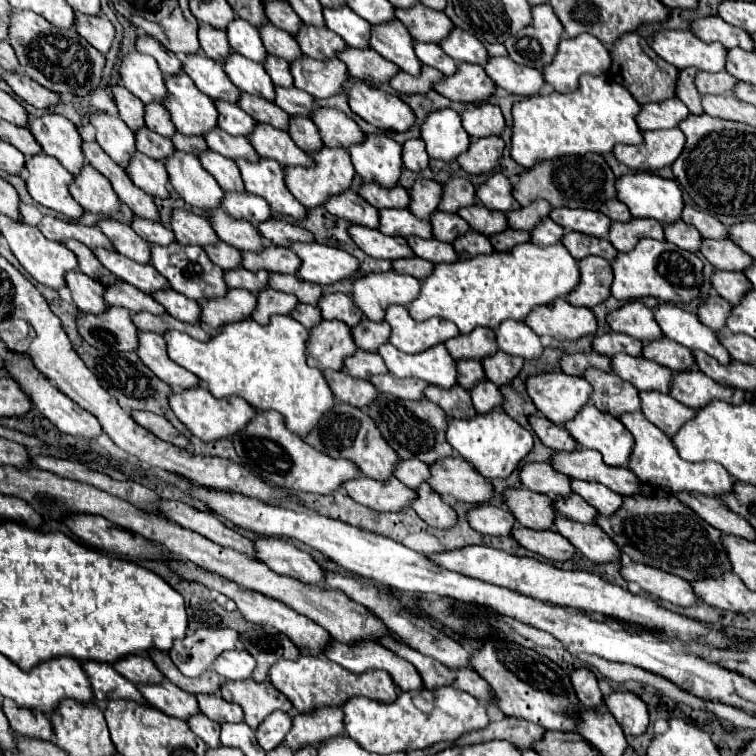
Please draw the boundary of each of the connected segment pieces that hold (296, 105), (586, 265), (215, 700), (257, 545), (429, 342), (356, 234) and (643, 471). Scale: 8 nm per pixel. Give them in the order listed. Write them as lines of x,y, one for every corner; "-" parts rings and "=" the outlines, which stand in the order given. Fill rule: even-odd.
274,86
274,92
276,92
276,98
274,98
274,104
280,106
286,114
290,116
296,116
296,114
302,114
302,116
310,116
312,112
312,102
314,98
298,88
284,88
284,86
=
586,256
582,262
578,262
580,280
578,288
566,296
566,300
572,306
584,306
594,308
596,304
604,302
610,296
610,284
612,284
612,268
610,262
602,260
600,256
=
196,694
198,706
202,710
202,714
206,714
210,720
214,722
242,722
244,720
244,712
238,704
226,702
220,694
=
260,536
254,540
254,552
260,562
282,576
302,580
304,584
322,584
324,574
318,562
298,546
282,538
=
398,304
386,308
384,320
392,328
388,342
408,354
422,352
426,348
432,348
434,344
442,344
444,340
450,340
460,334
458,328
454,328
454,324
450,324
448,320
430,318
424,322
416,322
410,318
406,308
=
352,224
348,228
348,232
350,232
350,238
354,240
354,244
372,258
396,260
396,258
414,256
410,252
410,246
406,244
406,240
402,236
386,236
386,234
378,232
378,230
358,226
358,224
=
626,412
626,414
620,416
620,422
634,436
634,448
632,448
630,458
628,458
628,468
638,476
640,482
658,486
658,488
662,488
666,492
694,490
694,492
700,492
700,494
706,494
706,496
722,496
722,494
730,492
734,480
726,472
726,468
722,468
722,464
686,462
686,460
682,460
678,456
676,448
672,446
670,438
660,428
650,424
640,412

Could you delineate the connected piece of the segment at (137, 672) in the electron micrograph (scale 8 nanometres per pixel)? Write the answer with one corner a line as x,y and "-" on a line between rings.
134,654
134,656
124,656
114,664
114,670
122,674
126,680
132,684
146,684
146,682
160,682
164,676
160,670
154,666
154,662
146,654

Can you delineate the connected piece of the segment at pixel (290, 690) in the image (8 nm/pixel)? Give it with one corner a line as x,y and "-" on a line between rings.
300,656
298,660
278,660
268,670
270,682
292,702
298,712
312,712
322,706
342,706
352,696
366,696
378,702
394,702
398,698
398,688
390,680
390,674
382,670
366,670
362,674
354,674
332,660

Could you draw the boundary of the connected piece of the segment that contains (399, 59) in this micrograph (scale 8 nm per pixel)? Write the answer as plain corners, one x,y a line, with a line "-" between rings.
390,20
384,24
372,24
368,44
382,54
386,60
394,62
400,70
418,74
420,60
414,56
412,36
406,32
404,24
398,20

